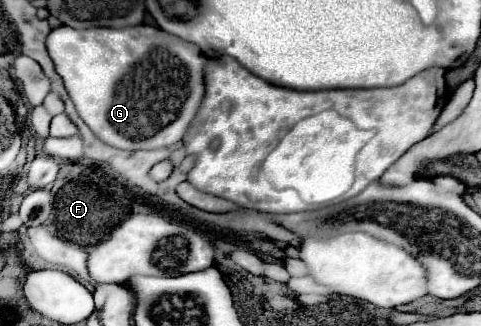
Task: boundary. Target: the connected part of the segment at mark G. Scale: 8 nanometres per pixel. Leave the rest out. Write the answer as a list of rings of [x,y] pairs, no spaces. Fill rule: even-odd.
[[[60,26],[48,34],[46,46],[80,118],[114,148],[156,150],[180,142],[204,96],[200,48],[156,26],[88,30]]]

